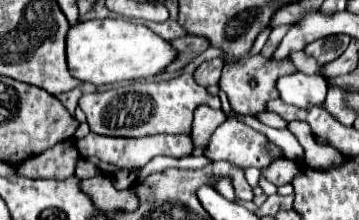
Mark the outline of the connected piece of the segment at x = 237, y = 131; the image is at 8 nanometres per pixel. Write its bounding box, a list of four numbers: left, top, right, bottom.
[205,118,279,168]

